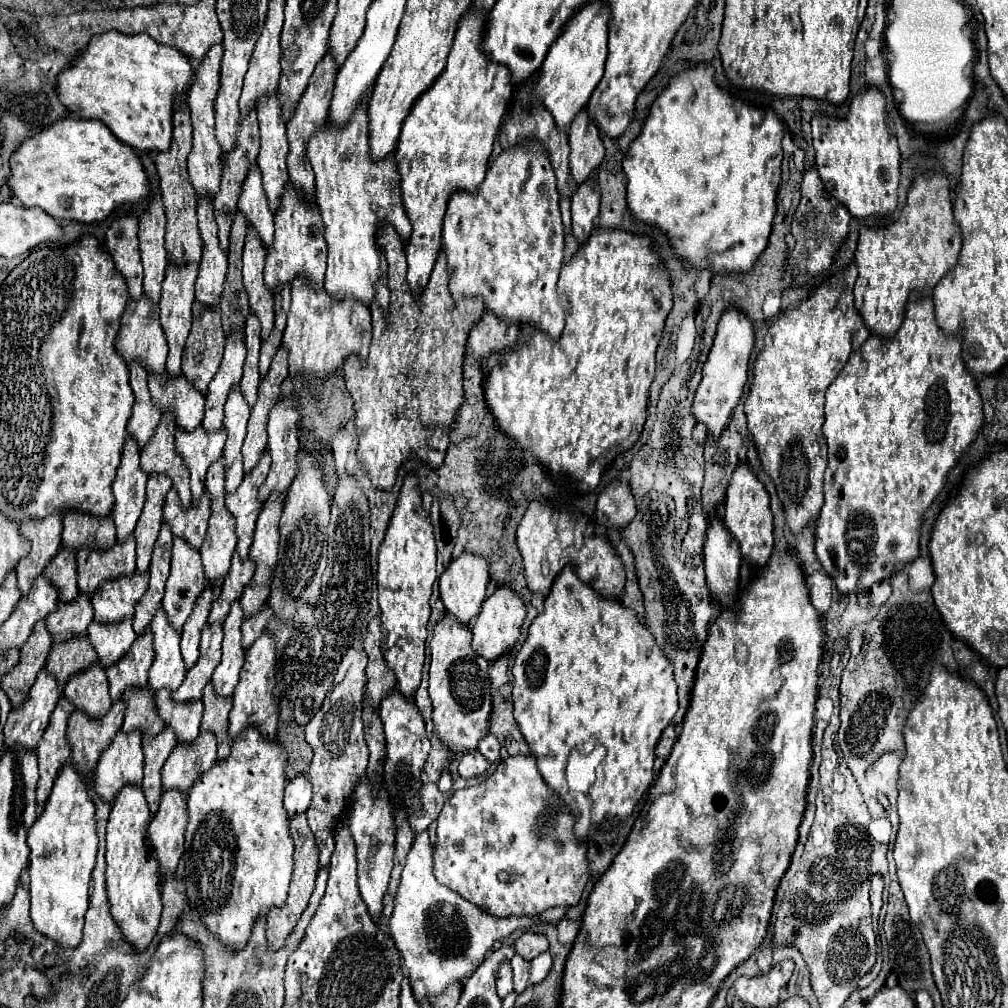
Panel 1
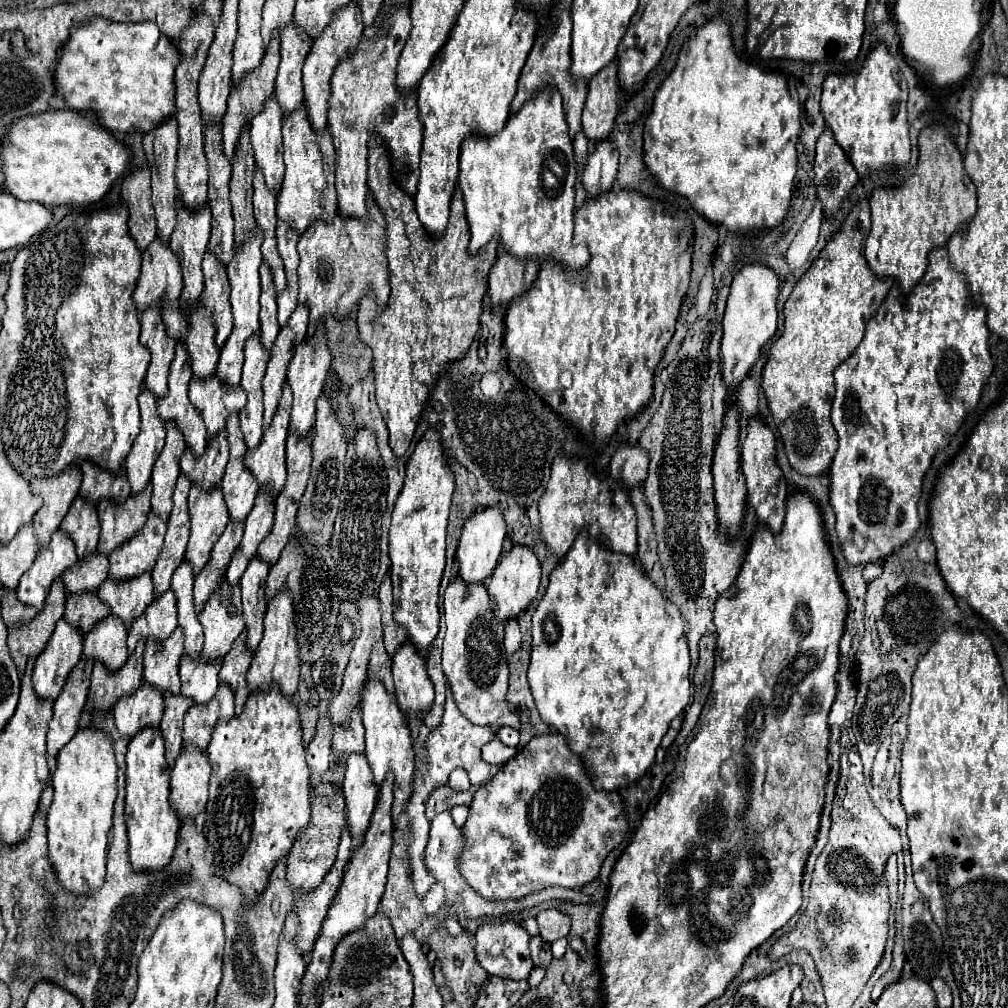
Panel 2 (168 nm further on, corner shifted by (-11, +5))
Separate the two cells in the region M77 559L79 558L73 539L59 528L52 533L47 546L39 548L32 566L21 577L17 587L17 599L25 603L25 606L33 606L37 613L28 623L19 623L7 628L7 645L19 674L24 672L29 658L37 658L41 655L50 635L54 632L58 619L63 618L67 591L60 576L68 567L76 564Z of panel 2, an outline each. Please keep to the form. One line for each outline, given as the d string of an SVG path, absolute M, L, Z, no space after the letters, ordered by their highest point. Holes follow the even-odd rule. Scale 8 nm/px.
M60 528L56 529L56 531L52 533L47 546L39 548L39 551L37 551L37 555L32 562L32 566L30 566L30 568L24 572L23 577L21 577L17 587L17 599L20 599L22 603L25 603L25 606L33 606L35 610L41 610L52 583L62 576L64 571L67 571L68 567L72 564L76 564L77 559L79 558L77 557L76 546L73 539L69 538L69 536Z
M57 578L44 606L28 623L19 623L7 628L7 645L19 674L24 672L29 658L41 655L58 619L63 618L67 591L61 578Z

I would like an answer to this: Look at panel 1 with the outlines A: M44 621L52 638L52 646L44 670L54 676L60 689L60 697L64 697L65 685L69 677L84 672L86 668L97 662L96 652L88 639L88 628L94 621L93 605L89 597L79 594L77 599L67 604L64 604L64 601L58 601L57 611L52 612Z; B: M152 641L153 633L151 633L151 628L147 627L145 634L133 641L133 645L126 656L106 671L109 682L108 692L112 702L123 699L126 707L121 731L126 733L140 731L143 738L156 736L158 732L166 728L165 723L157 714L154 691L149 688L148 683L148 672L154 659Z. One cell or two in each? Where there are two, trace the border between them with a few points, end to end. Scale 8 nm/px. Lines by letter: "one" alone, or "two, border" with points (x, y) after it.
A: two, border (87, 637), (71, 638), (59, 643), (52, 643)
B: two, border (148, 688), (129, 687), (122, 694), (122, 698)

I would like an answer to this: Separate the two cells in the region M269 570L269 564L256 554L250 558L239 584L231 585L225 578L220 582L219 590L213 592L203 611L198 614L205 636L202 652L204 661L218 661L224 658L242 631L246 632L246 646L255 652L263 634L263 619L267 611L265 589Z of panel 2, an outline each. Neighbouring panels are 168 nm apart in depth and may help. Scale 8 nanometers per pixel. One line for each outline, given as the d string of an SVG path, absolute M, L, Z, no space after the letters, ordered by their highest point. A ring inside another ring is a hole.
M256 554L244 571L239 585L246 632L246 646L252 652L260 643L263 634L263 619L267 611L267 596L265 594L266 579L270 570L267 562Z
M223 578L219 590L213 592L198 614L198 620L205 636L202 659L221 660L245 631L240 585L231 585Z

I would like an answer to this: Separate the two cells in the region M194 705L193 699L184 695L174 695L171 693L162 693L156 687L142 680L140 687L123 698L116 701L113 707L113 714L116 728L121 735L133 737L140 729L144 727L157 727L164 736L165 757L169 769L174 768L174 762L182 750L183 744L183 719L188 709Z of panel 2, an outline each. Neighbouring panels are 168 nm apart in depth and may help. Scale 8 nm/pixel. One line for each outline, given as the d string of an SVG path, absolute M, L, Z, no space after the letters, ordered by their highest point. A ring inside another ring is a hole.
M142 680L136 691L116 701L113 707L116 728L128 737L133 737L144 727L159 728L164 708L164 693Z
M164 693L164 697L165 708L159 729L164 736L166 762L171 770L184 746L182 734L184 714L187 714L194 702L192 698L181 694Z

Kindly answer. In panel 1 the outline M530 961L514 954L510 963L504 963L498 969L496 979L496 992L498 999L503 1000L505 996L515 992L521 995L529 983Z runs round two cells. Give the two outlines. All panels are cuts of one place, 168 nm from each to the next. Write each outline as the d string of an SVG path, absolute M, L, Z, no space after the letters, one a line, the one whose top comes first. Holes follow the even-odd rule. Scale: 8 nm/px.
M514 954L513 958L510 960L510 966L512 969L514 992L517 995L521 995L521 993L528 987L530 961L521 958L518 954Z
M504 963L498 969L496 979L496 992L498 999L501 1000L503 1000L508 994L511 994L511 992L514 992L512 969L510 963Z

